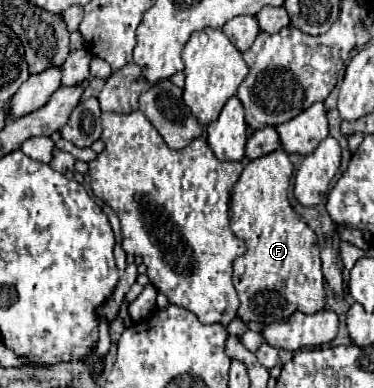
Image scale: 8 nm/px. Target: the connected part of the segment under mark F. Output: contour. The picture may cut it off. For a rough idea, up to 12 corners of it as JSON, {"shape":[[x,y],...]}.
{"shape":[[285,149],[231,189],[237,317],[325,305],[317,235],[289,203]]}

